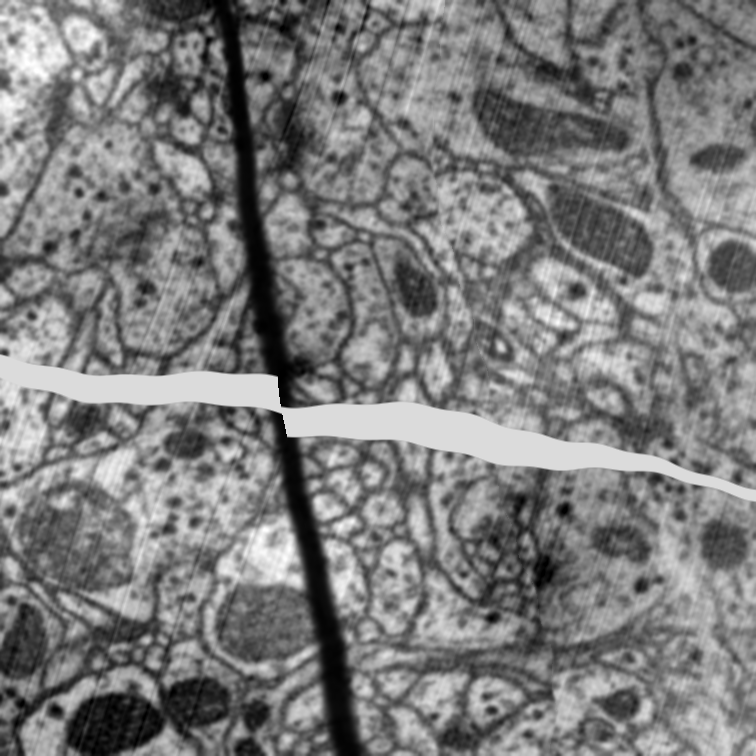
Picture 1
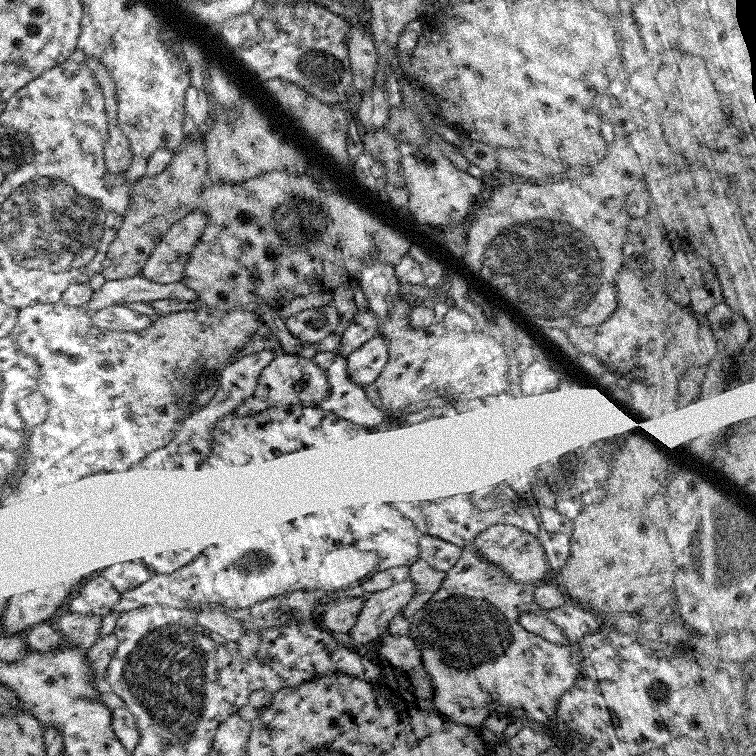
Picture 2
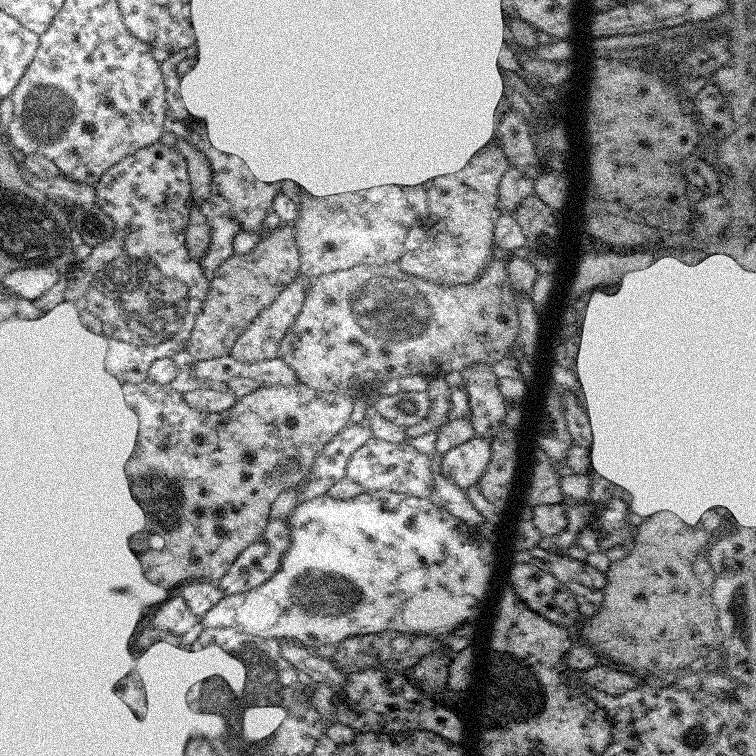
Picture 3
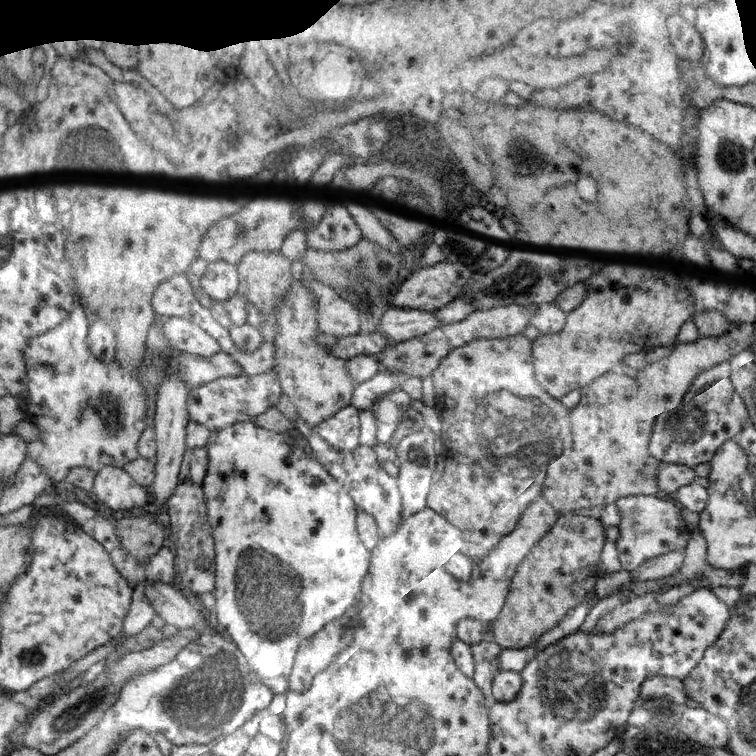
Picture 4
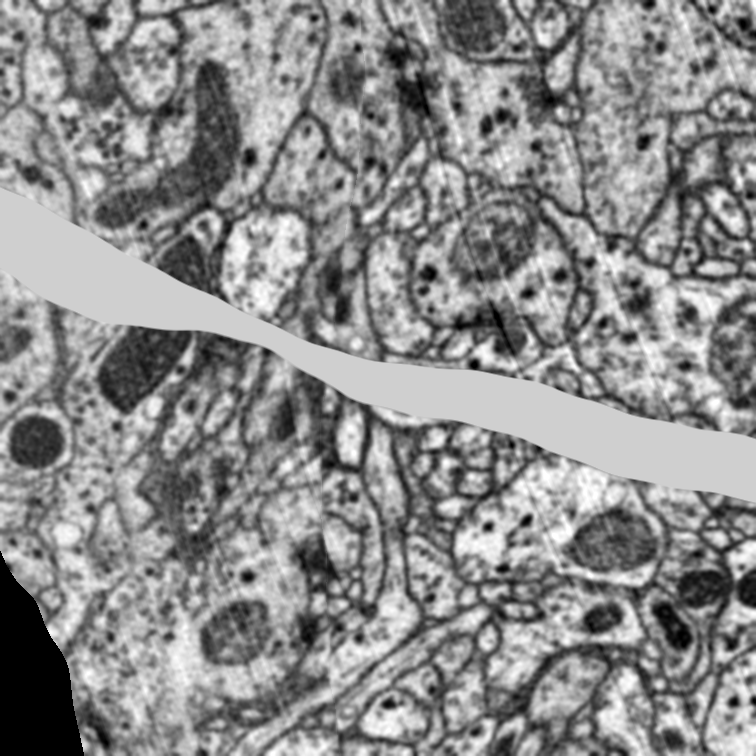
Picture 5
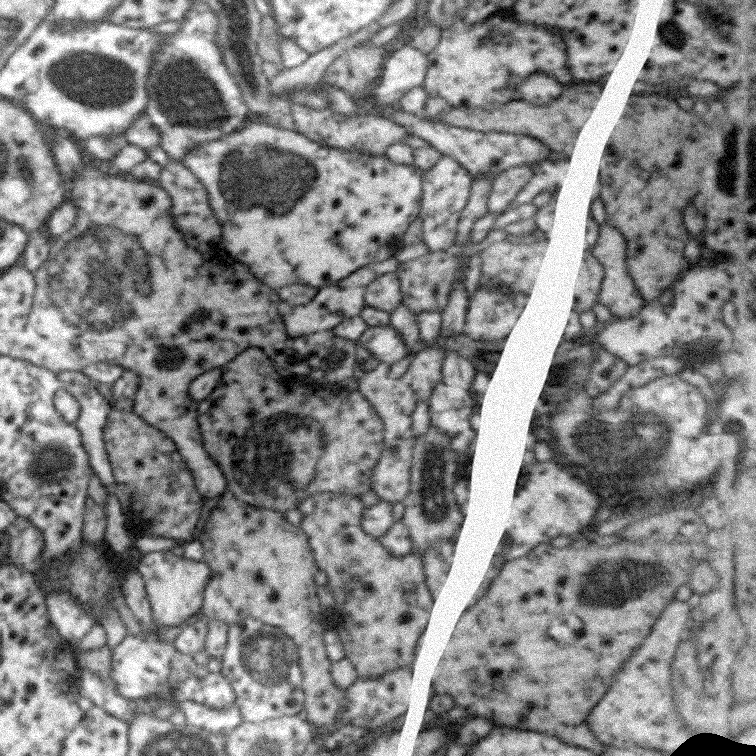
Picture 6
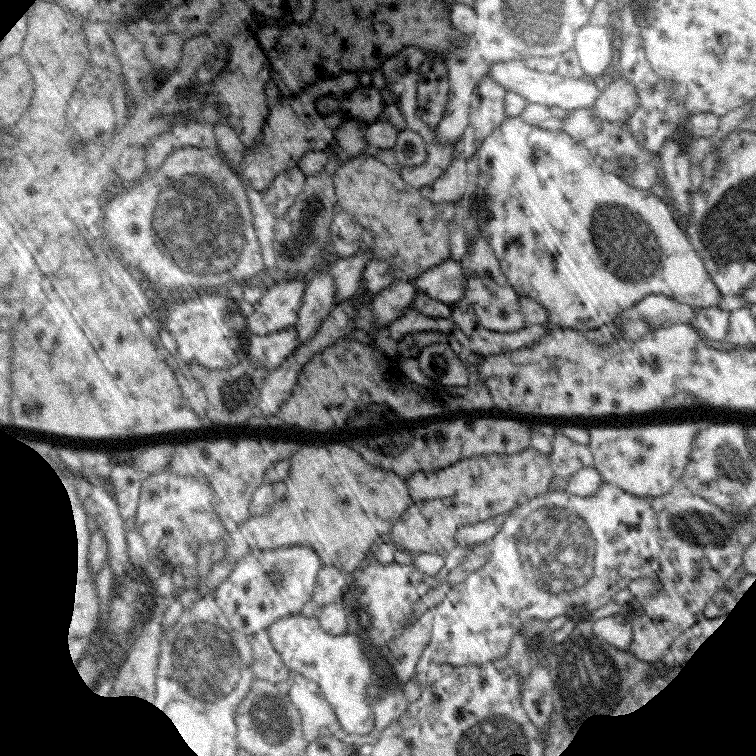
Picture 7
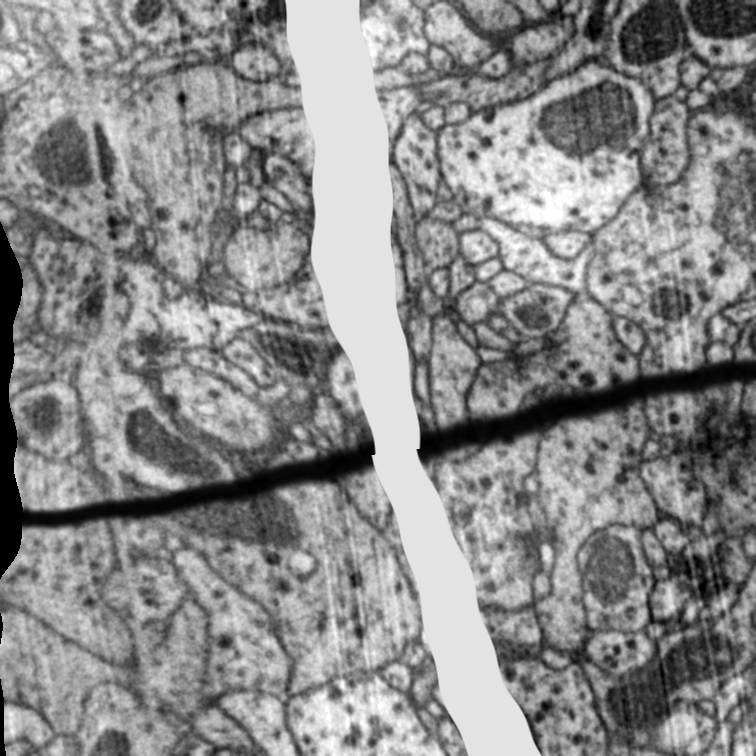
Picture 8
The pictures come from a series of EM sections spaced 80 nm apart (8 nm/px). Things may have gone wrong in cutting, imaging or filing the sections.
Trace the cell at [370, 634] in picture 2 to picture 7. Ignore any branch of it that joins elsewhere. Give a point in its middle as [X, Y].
[534, 86]

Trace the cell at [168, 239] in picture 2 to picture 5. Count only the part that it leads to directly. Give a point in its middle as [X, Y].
[669, 359]

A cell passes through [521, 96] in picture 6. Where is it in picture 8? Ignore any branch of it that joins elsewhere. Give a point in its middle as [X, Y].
[256, 62]

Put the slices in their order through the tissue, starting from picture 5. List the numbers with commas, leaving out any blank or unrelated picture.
5, 1, 8, 6, 4, 7, 3, 2

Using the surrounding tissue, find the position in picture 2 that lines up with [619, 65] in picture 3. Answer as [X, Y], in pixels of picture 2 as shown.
[535, 2]

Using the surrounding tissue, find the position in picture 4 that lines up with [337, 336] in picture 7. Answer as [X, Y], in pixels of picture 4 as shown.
[437, 350]

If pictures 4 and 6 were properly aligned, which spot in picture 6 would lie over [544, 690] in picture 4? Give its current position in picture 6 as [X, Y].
[58, 436]

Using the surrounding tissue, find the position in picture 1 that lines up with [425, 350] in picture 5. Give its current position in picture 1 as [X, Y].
[358, 377]

